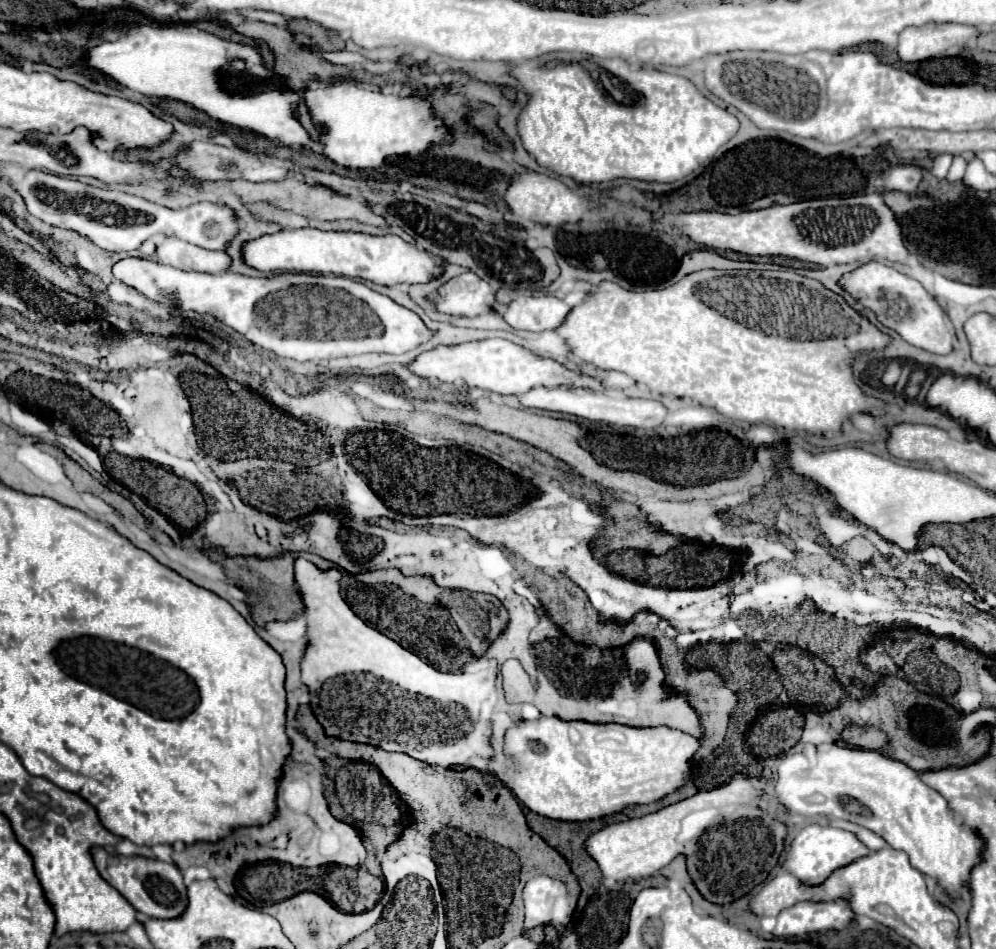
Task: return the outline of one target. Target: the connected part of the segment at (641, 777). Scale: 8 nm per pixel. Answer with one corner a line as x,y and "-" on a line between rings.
541,717
535,721
515,721
505,731
503,753
515,761
511,791
531,811
549,819
587,821
613,815
623,805
645,805
679,789
691,775
691,759
699,741
683,731
669,727
629,727
619,723
563,721
559,717

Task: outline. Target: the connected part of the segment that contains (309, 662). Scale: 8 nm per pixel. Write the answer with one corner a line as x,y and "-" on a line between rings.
301,557
293,559
293,569
295,587
305,605
303,617
307,619
307,647
301,657
301,681
311,693
309,707
327,737
377,745
385,751
407,753
413,759
441,767
463,765
469,757
489,757
493,753
487,735
489,723
479,719
479,705
495,687
491,683
495,683
499,671
499,663
493,657
485,653
467,663
465,669
457,673
437,671
415,653
403,649
393,639
365,625
349,609
349,605
339,595
339,587
335,585
335,581
339,581
337,575
341,575
339,571
321,571

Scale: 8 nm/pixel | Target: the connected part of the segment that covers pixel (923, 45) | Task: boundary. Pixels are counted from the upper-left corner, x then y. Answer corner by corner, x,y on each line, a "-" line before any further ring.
927,23
921,27
907,27
899,35
897,55
901,61
907,61
907,63
925,61
925,59
933,59
933,57
951,57
951,55
957,55
975,33
979,35
979,31
975,27
955,25
955,23
941,23
941,25

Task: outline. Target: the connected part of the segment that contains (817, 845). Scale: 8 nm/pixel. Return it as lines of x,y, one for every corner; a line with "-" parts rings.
807,825
803,827
789,843
787,851
785,851
785,861
783,861
783,869
787,873
791,873
793,877
797,877
803,885
809,887
817,887
821,885
835,869
845,867
865,855
869,855
871,851
855,837
855,833
845,831
845,829
835,829
835,827
823,827
823,825

